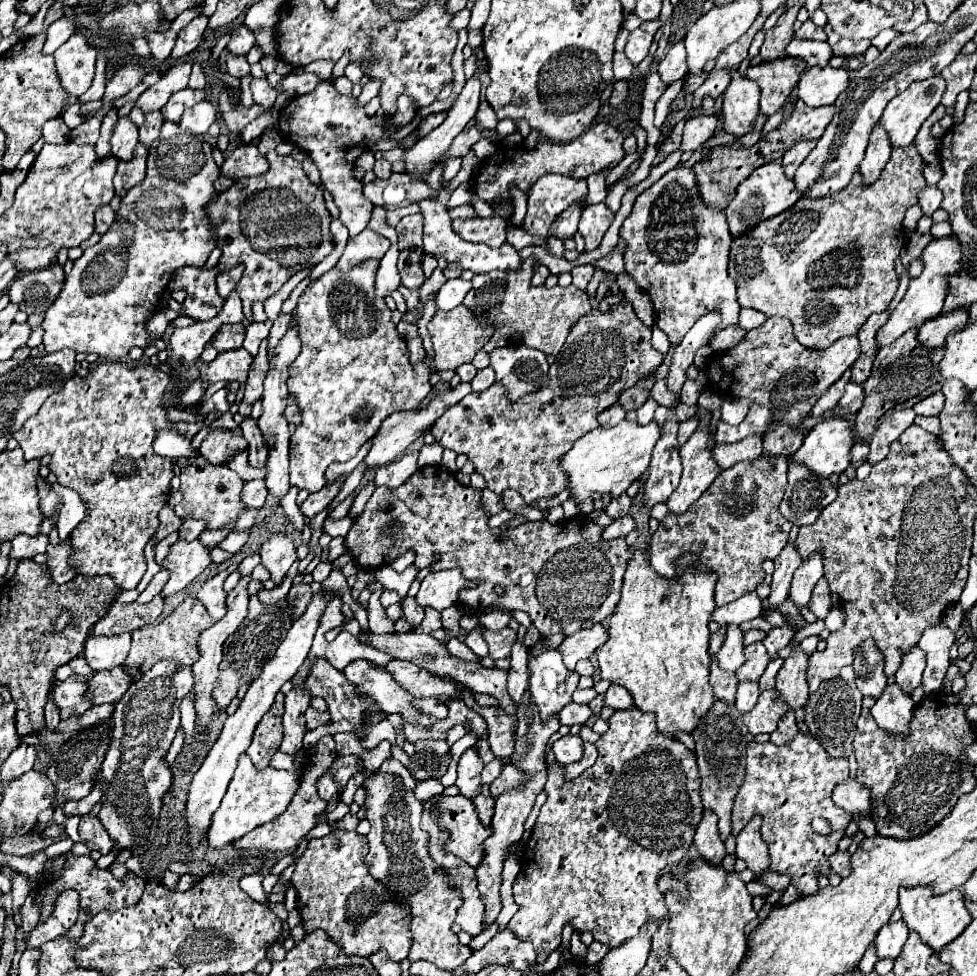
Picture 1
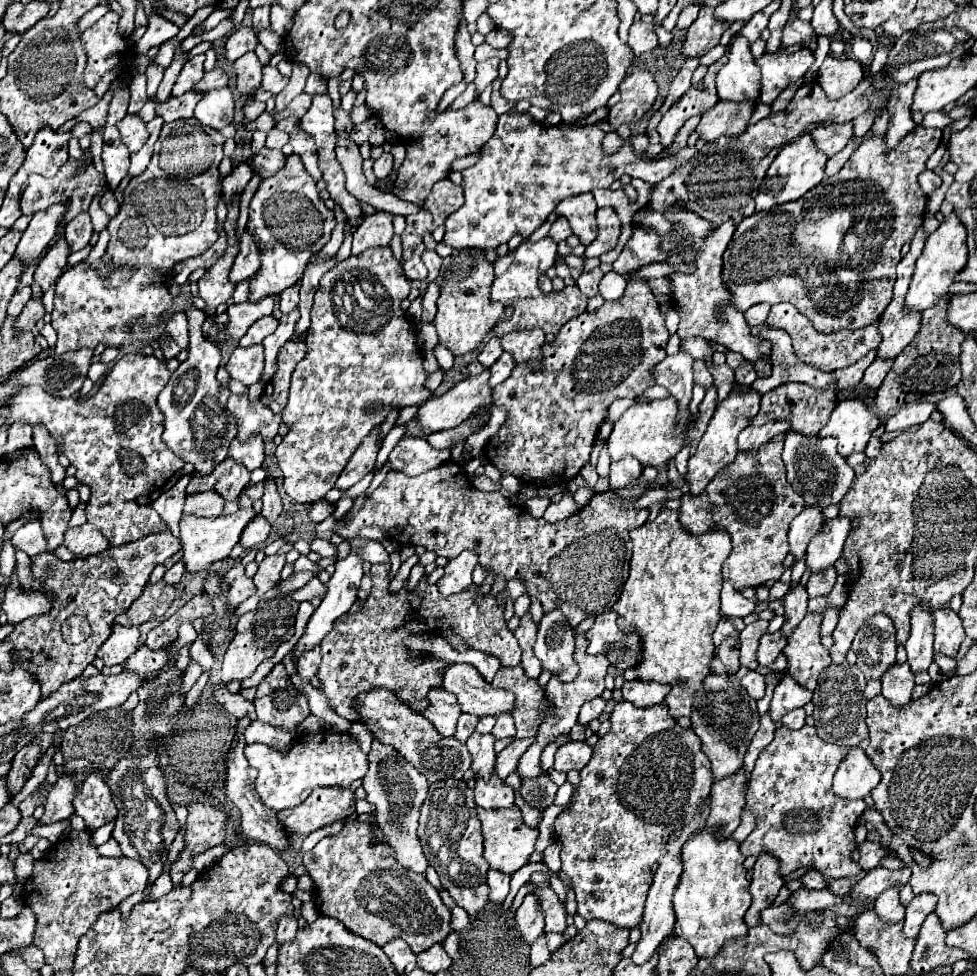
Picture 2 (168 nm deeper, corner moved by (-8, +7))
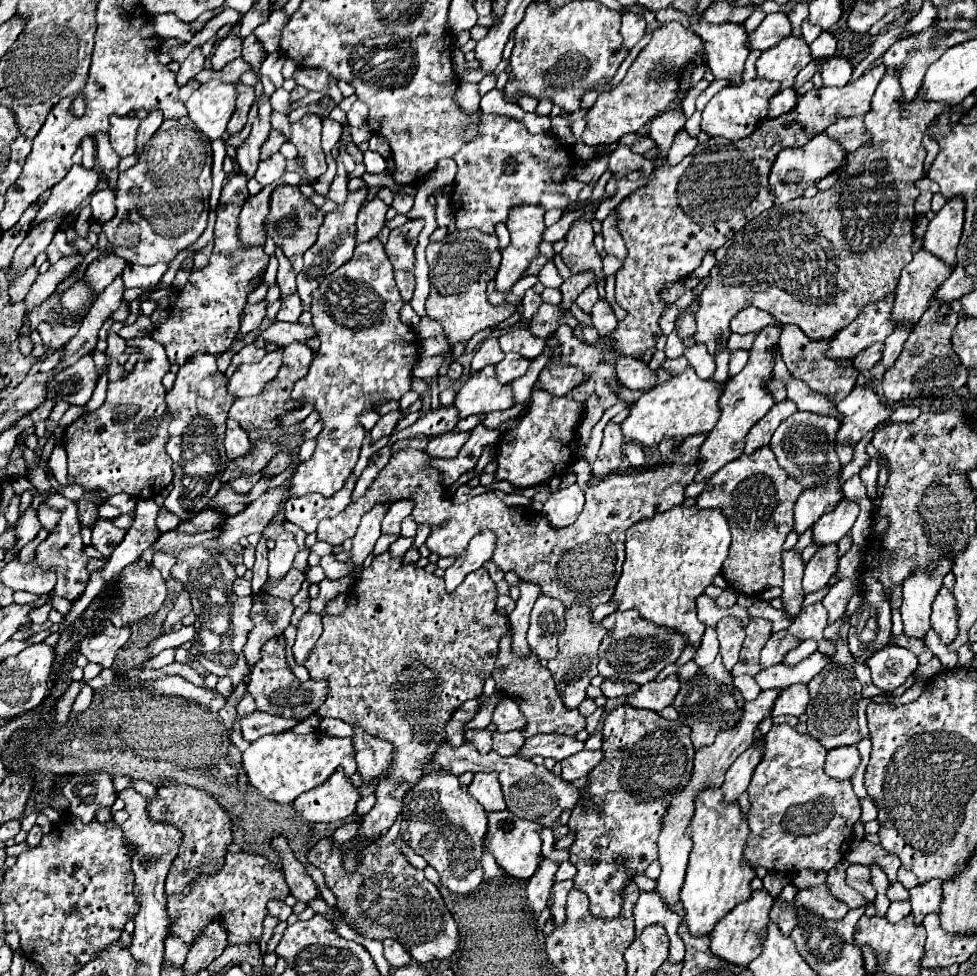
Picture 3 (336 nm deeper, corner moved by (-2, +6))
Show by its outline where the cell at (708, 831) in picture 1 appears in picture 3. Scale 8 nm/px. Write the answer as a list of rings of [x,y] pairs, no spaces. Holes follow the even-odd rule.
[[[756,745],[750,747],[748,751],[744,751],[728,769],[724,785],[722,785],[722,793],[724,793],[724,803],[736,803],[738,797],[748,789],[750,777],[754,767],[760,763],[762,759],[762,747],[764,745]]]

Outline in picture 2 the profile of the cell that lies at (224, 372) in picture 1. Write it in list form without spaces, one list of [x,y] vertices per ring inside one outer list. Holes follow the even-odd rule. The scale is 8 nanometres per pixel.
[[[250,346],[250,348],[236,348],[230,356],[226,370],[234,380],[240,380],[244,386],[252,386],[260,380],[264,368],[264,348]]]

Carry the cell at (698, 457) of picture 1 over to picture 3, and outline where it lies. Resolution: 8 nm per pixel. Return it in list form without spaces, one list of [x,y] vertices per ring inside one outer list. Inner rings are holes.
[[[764,327],[762,333],[756,337],[752,349],[750,349],[748,365],[738,375],[728,379],[728,383],[720,395],[720,401],[718,401],[720,419],[718,419],[716,427],[710,431],[710,435],[706,437],[706,441],[700,445],[700,461],[696,463],[694,483],[702,483],[706,477],[716,473],[722,465],[740,457],[744,451],[746,433],[774,405],[772,395],[762,387],[762,383],[766,379],[770,379],[770,375],[772,375],[772,355],[768,353],[768,349],[778,345],[778,337],[780,337],[780,327]]]

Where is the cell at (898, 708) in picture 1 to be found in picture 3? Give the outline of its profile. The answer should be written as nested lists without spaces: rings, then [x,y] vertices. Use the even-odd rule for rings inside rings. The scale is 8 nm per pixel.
[[[888,645],[880,649],[880,653],[874,653],[866,665],[872,671],[872,683],[890,695],[916,671],[918,657],[904,647]]]

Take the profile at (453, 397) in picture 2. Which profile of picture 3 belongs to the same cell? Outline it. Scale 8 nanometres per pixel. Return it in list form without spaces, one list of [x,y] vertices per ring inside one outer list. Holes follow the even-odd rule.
[[[484,367],[482,371],[472,373],[452,403],[452,407],[458,411],[458,417],[502,411],[512,405],[512,389],[510,385],[496,381],[494,367]]]

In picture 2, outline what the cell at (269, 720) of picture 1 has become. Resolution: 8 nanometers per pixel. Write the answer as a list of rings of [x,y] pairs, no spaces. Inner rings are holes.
[[[282,662],[258,684],[254,706],[258,720],[276,728],[296,728],[306,716],[310,716],[306,696],[294,688]]]

